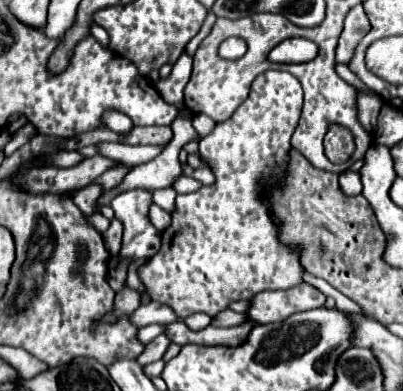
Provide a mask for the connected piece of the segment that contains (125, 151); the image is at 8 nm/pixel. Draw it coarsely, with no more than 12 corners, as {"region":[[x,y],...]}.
{"region":[[100,144],[106,158],[129,167],[154,159],[164,146]]}

